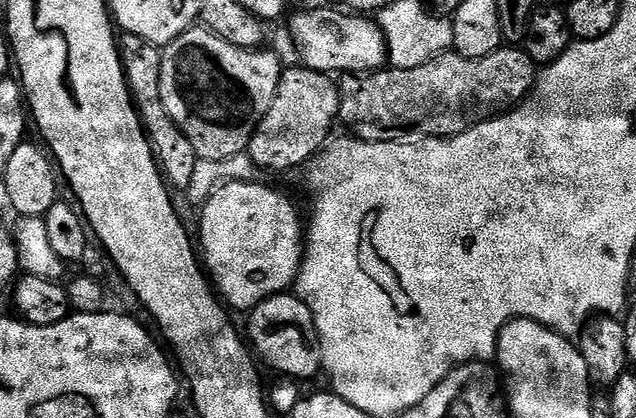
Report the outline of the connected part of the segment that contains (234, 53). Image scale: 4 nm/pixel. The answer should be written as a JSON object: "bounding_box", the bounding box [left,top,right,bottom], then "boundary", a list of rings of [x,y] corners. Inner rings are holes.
{"bounding_box":[162,25,281,160],"boundary":[[[193,25],[163,48],[162,105],[166,105],[166,113],[170,113],[190,145],[194,145],[197,160],[229,159],[247,152],[248,142],[252,140],[262,117],[266,117],[270,101],[274,101],[281,70],[280,59],[271,49],[242,49],[230,41],[224,41],[218,33],[203,25]]]}

